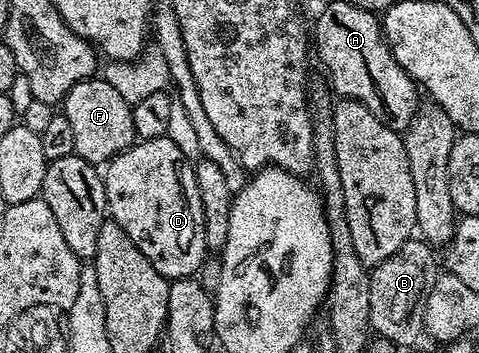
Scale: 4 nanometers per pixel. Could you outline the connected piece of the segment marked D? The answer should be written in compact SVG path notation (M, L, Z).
M168 136L163 138L147 138L144 140L134 141L122 154L116 154L111 161L104 167L103 177L105 180L105 204L107 214L112 221L119 224L119 228L123 228L123 232L127 232L127 236L131 236L131 240L135 240L135 248L139 248L139 252L143 252L143 256L147 256L147 260L151 260L154 268L161 273L164 278L187 278L196 275L197 269L205 262L205 254L207 255L207 247L205 245L205 229L203 228L203 204L199 200L199 188L195 184L195 172L191 165L190 159L183 156L183 152L179 152L179 148L175 148L175 144Z

